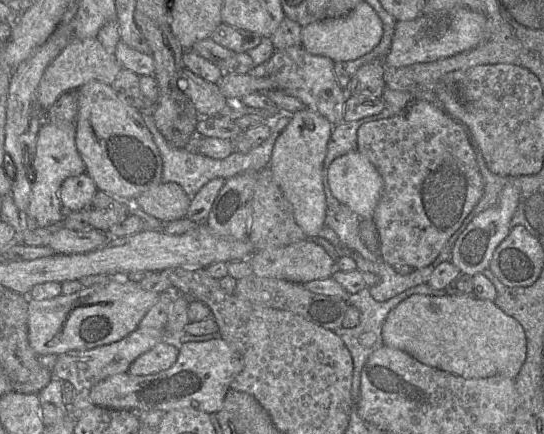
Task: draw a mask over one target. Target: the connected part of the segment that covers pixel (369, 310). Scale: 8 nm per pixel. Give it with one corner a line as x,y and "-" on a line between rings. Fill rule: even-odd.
425,283
412,287
385,302
376,301
371,296
369,288
363,288
355,294
351,294
349,296
348,303
349,305
351,304
358,308
360,311
360,320
356,327
345,328
346,331
363,329
366,332
373,332
376,335
375,343
379,340
383,341
382,328
389,312
399,303
416,294
443,296
446,294
446,291
445,289
433,289

